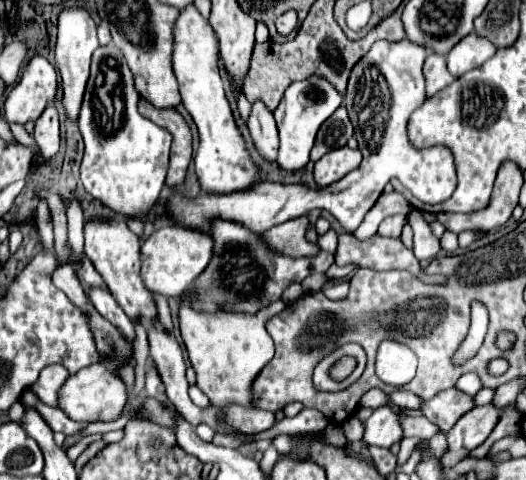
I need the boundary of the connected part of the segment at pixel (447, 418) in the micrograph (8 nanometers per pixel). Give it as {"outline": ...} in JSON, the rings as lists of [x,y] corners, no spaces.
{"outline":[[[446,389],[444,393],[438,393],[430,401],[426,401],[422,413],[432,423],[436,423],[444,433],[448,433],[454,427],[454,423],[472,407],[474,407],[472,395],[466,395],[458,389]]]}

